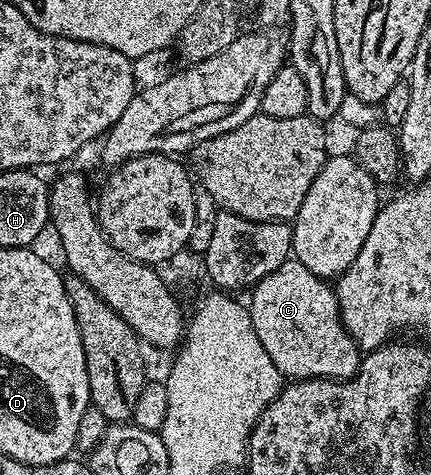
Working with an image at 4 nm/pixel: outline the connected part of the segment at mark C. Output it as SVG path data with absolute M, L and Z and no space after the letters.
M292 257L277 265L273 273L255 284L250 295L253 329L261 345L265 345L265 353L273 357L273 365L277 365L280 376L291 381L346 381L359 372L359 344L345 329L336 288L328 280L309 273L299 259Z

